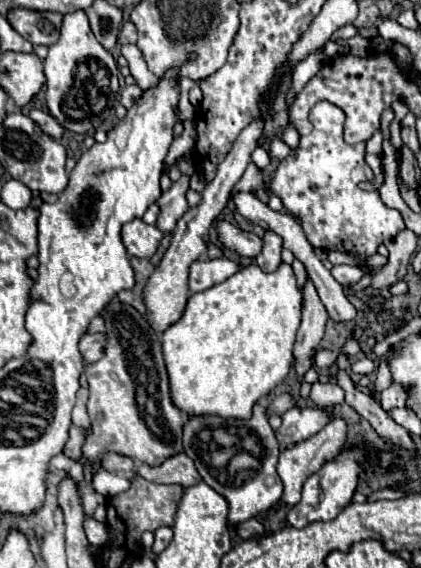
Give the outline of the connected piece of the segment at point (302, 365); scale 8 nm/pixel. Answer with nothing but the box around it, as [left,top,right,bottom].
[293,280,329,378]

